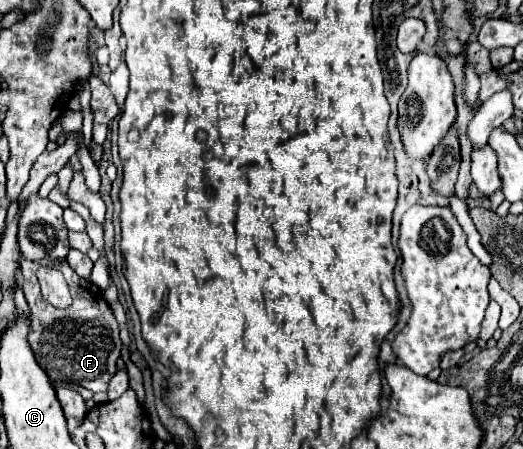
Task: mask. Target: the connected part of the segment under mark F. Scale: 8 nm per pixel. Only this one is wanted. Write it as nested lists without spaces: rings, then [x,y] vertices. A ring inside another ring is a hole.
[[[20,258],[20,274],[22,274],[22,290],[28,300],[32,312],[32,330],[28,336],[30,348],[34,358],[38,360],[40,368],[48,374],[52,382],[60,384],[78,384],[92,392],[106,392],[108,382],[114,376],[116,360],[120,358],[120,336],[118,336],[118,322],[102,296],[102,290],[92,284],[90,280],[80,278],[66,260],[60,262],[60,270],[70,286],[72,304],[70,308],[54,308],[48,304],[38,286],[36,272],[40,264]]]

